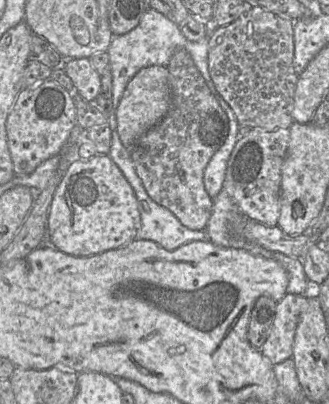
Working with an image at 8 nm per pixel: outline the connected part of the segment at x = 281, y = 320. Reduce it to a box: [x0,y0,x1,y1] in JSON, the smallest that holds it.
[260,293,307,366]

